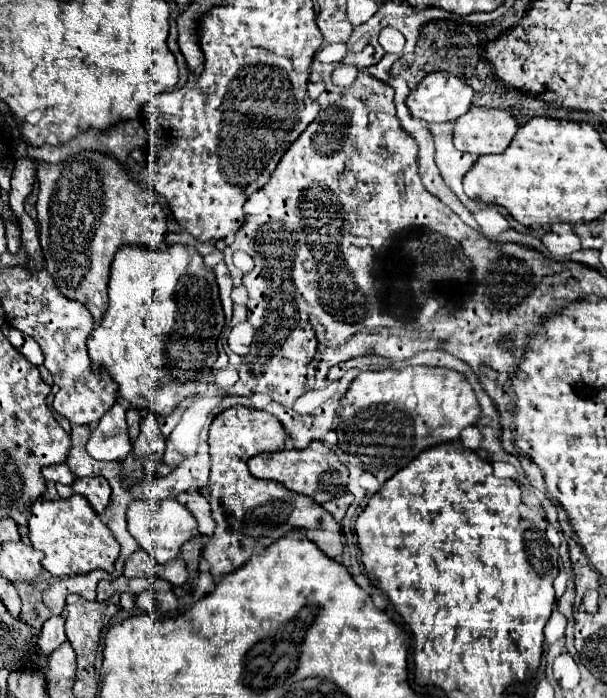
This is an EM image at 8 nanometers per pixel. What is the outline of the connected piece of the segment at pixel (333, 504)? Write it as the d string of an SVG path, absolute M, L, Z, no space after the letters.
M348 492L348 494L344 494L344 496L336 498L336 500L326 502L326 504L324 504L324 510L328 510L328 512L334 516L334 520L340 524L342 518L344 518L344 514L346 514L346 510L348 510L348 506L350 506L352 502L354 502L354 496Z

